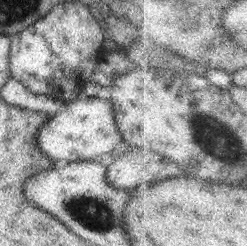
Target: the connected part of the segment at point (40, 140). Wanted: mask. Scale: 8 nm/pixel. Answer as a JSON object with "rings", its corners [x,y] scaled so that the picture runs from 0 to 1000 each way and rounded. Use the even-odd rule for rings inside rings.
{"rings":[[[332,390],[267,415],[259,447],[202,472],[150,528],[142,557],[150,602],[219,654],[433,654],[502,598],[453,411],[425,411],[409,390]]]}

